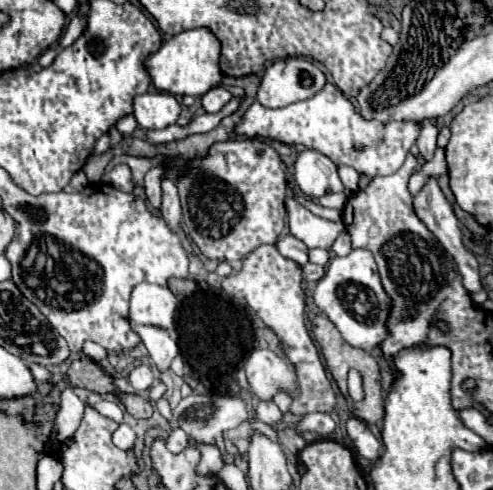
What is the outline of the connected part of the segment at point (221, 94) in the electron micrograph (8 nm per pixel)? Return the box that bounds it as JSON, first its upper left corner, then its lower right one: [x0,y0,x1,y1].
[201,86,231,114]

